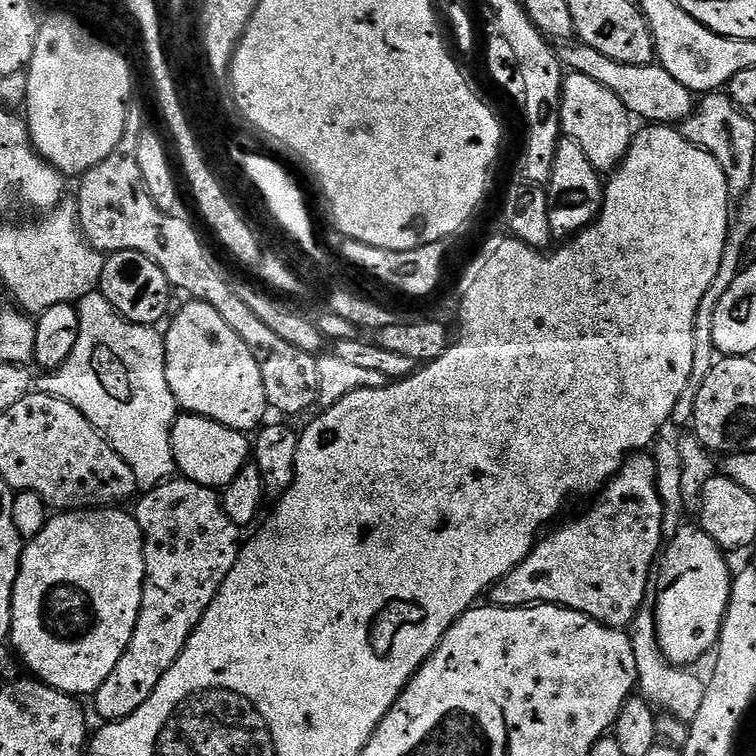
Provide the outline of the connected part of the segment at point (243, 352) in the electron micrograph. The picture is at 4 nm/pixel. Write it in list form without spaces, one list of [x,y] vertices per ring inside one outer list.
[[[200,300],[188,302],[174,316],[164,336],[164,361],[166,382],[170,382],[177,405],[185,413],[205,416],[245,434],[255,433],[269,406],[262,386],[262,370],[258,370],[250,346],[230,330],[226,318],[214,306]]]

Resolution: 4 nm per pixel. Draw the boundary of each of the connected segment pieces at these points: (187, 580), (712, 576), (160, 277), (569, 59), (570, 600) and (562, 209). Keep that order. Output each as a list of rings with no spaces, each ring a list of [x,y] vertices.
[[[173,478],[143,493],[135,504],[136,521],[144,531],[144,593],[130,646],[94,694],[96,712],[104,722],[134,714],[154,694],[166,670],[178,662],[190,634],[226,582],[226,574],[234,570],[242,547],[242,529],[230,522],[217,489]]]
[[[695,523],[687,524],[671,533],[659,557],[658,575],[654,580],[658,642],[664,657],[677,666],[692,666],[695,660],[717,647],[734,579],[733,569],[728,569],[728,560],[724,557],[727,556],[725,549],[703,528]]]
[[[138,250],[113,252],[107,257],[98,291],[123,320],[149,326],[159,325],[159,320],[164,315],[169,315],[168,307],[171,306],[174,295],[172,284],[166,278],[162,266],[158,266],[154,258],[138,254]]]
[[[564,42],[559,45],[560,63],[569,73],[586,74],[586,78],[594,78],[601,86],[606,86],[622,106],[626,106],[629,116],[652,126],[680,126],[691,116],[694,109],[694,94],[682,82],[675,80],[671,74],[661,68],[659,63],[634,66],[626,62],[614,62],[614,58],[606,58],[606,54],[598,54],[594,46],[586,46],[579,42]]]
[[[648,454],[629,455],[624,465],[614,474],[614,478],[604,485],[592,502],[592,509],[585,516],[580,516],[569,524],[561,523],[557,532],[549,531],[541,535],[527,558],[514,566],[510,574],[492,585],[490,597],[492,596],[493,605],[523,608],[529,604],[557,604],[560,608],[586,614],[608,628],[624,630],[631,625],[645,607],[644,595],[647,592],[649,595],[654,565],[666,540],[664,503],[656,485],[655,459]]]
[[[567,138],[561,139],[556,151],[552,177],[548,180],[546,191],[550,206],[550,230],[556,238],[571,238],[587,228],[599,216],[600,207],[604,205],[601,173],[590,166],[590,158],[582,154],[582,146]]]

